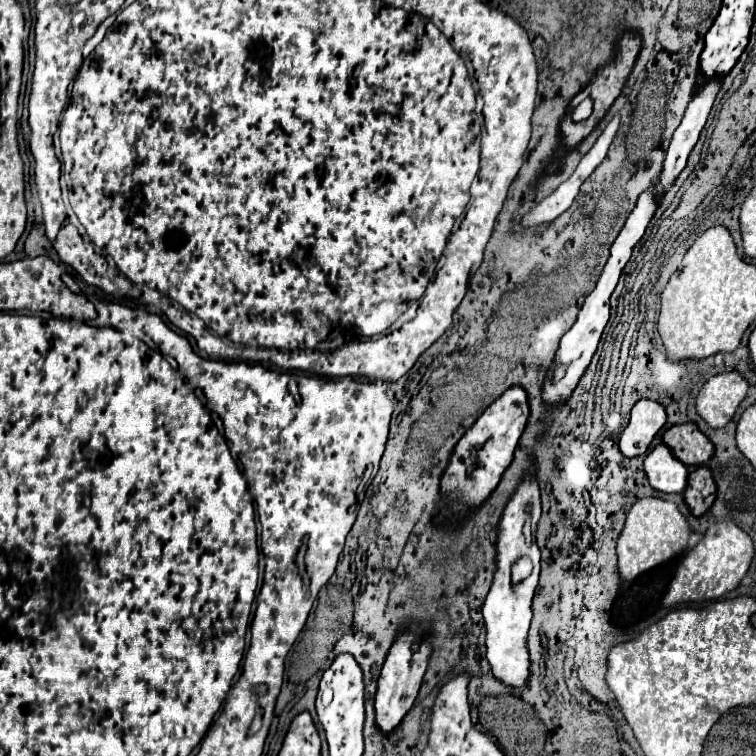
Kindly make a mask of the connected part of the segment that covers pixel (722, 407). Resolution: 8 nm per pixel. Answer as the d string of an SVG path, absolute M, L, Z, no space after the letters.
M724 372L724 374L716 374L712 376L698 392L696 396L696 412L700 414L700 418L710 426L710 428L722 428L726 422L732 420L732 416L736 414L738 404L744 400L748 392L748 382L738 374L738 372Z

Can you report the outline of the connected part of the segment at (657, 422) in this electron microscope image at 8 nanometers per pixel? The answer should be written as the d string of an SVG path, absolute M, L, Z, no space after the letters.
M638 400L630 412L630 422L624 428L618 448L622 456L634 458L648 450L656 432L666 424L664 406L654 400Z

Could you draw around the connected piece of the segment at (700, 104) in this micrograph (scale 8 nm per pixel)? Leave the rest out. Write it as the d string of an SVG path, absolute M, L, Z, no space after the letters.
M716 78L714 82L704 82L692 94L692 100L686 108L682 124L676 128L672 142L670 142L670 148L666 150L664 168L662 168L660 178L656 182L656 188L654 188L654 196L658 200L664 198L664 194L674 186L676 178L684 170L686 160L688 160L694 144L698 142L698 136L708 120L708 114L712 110L712 104L714 104L714 98L716 98L720 86L722 86L722 80Z

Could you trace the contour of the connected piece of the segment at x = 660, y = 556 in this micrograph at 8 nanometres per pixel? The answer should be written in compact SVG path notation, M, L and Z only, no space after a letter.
M642 498L638 500L626 516L624 528L618 536L618 574L620 580L630 582L642 572L648 572L670 558L682 554L688 548L688 538L692 530L686 518L680 514L674 502L662 498Z

